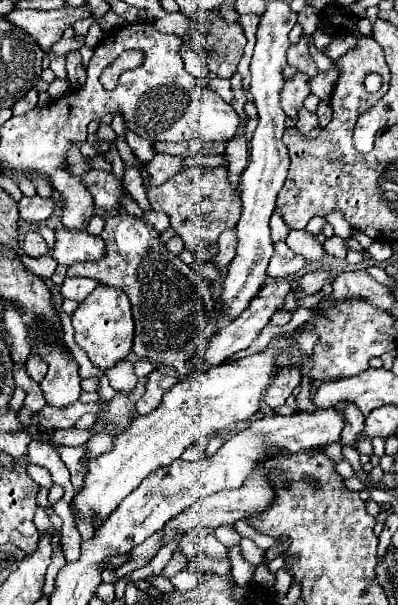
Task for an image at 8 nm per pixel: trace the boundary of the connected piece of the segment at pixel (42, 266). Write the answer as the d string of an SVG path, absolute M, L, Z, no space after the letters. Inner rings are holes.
M20 254L20 262L32 272L32 274L38 274L38 276L52 276L54 270L56 270L56 262L46 254L46 256L40 256L40 258L30 258L26 254Z

